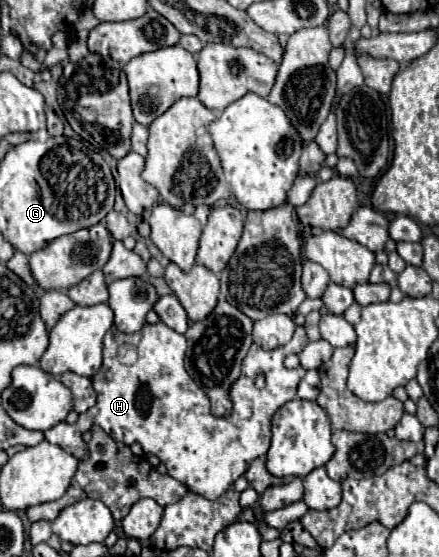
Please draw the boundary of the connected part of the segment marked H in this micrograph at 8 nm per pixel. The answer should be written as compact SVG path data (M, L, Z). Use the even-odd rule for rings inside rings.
M163 322L145 324L135 334L125 334L111 326L103 340L103 364L91 378L97 392L97 404L81 414L75 424L59 422L45 432L45 438L81 458L81 434L91 426L101 426L117 442L125 442L127 446L139 442L147 454L155 454L167 466L169 476L189 484L191 492L205 496L207 500L217 500L245 474L255 458L267 454L271 442L271 416L281 404L295 398L297 384L301 376L305 376L305 368L287 370L283 360L287 354L301 352L307 342L305 328L301 326L295 330L295 338L281 348L267 352L253 344L243 360L241 376L233 382L231 414L215 418L211 414L209 396L193 382L183 366L187 350L183 334L177 334ZM123 344L135 346L137 352L121 350ZM121 354L125 354L125 364L121 362ZM259 374L265 376L263 388L255 386Z

